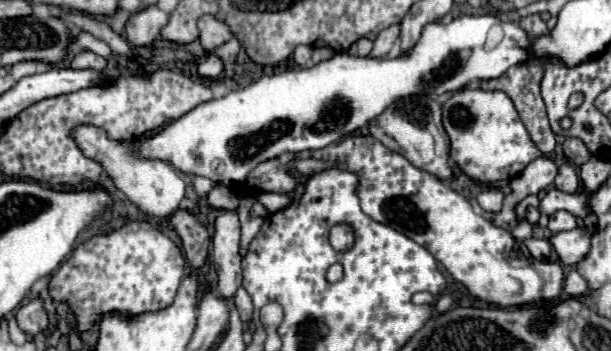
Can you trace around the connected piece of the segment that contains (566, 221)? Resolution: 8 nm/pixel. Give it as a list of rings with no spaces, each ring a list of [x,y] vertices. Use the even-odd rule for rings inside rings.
[[[564,210],[552,214],[550,222],[548,222],[548,228],[550,228],[552,234],[558,234],[562,230],[574,230],[574,226],[576,226],[576,218],[570,212],[564,212]]]

